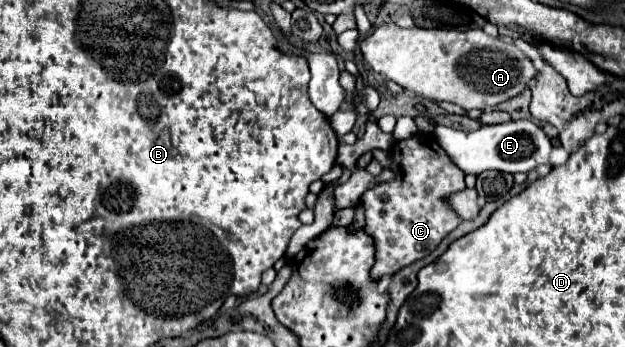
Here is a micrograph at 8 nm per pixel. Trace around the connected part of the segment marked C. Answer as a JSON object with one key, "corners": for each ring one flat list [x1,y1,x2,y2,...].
{"corners":[[415,134,407,140,395,142,389,150,391,170,395,178,369,188,359,204,365,210,365,230,375,244,375,264,369,272,373,280,425,258,441,240,459,224,457,214,447,206,445,198,465,188,465,174,449,160,445,150,437,144,433,134]]}

